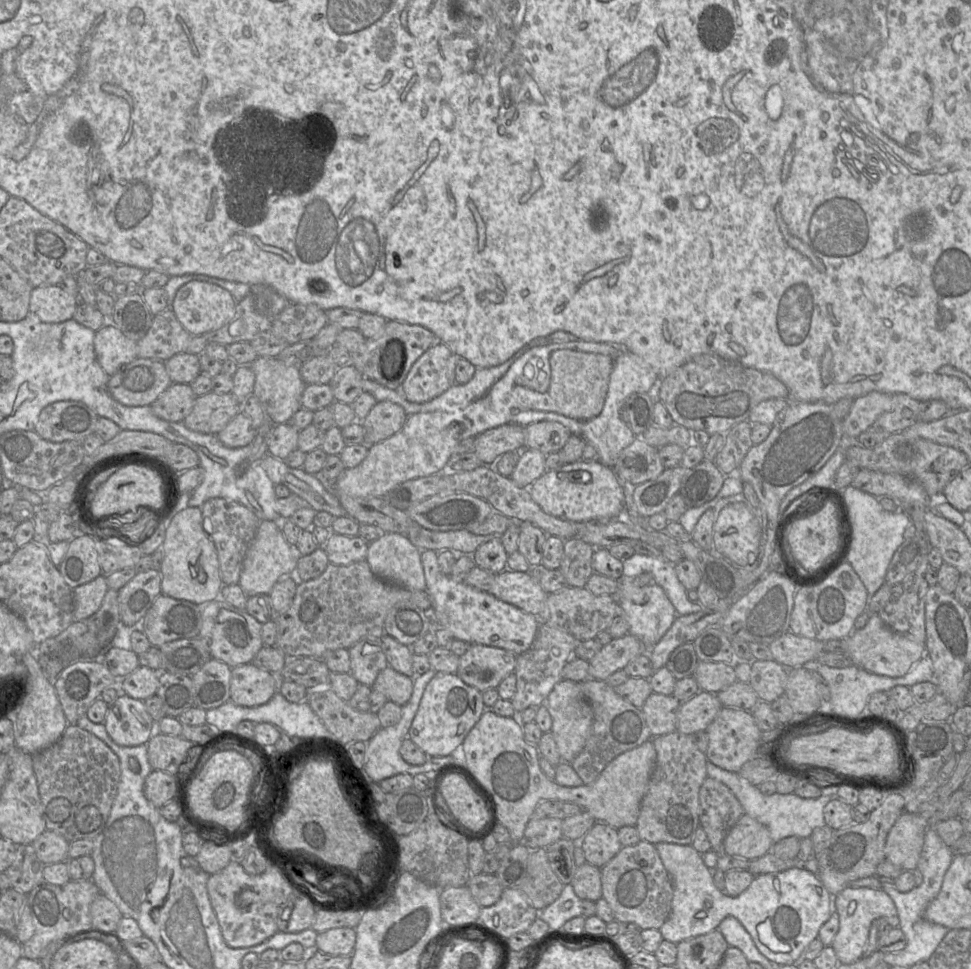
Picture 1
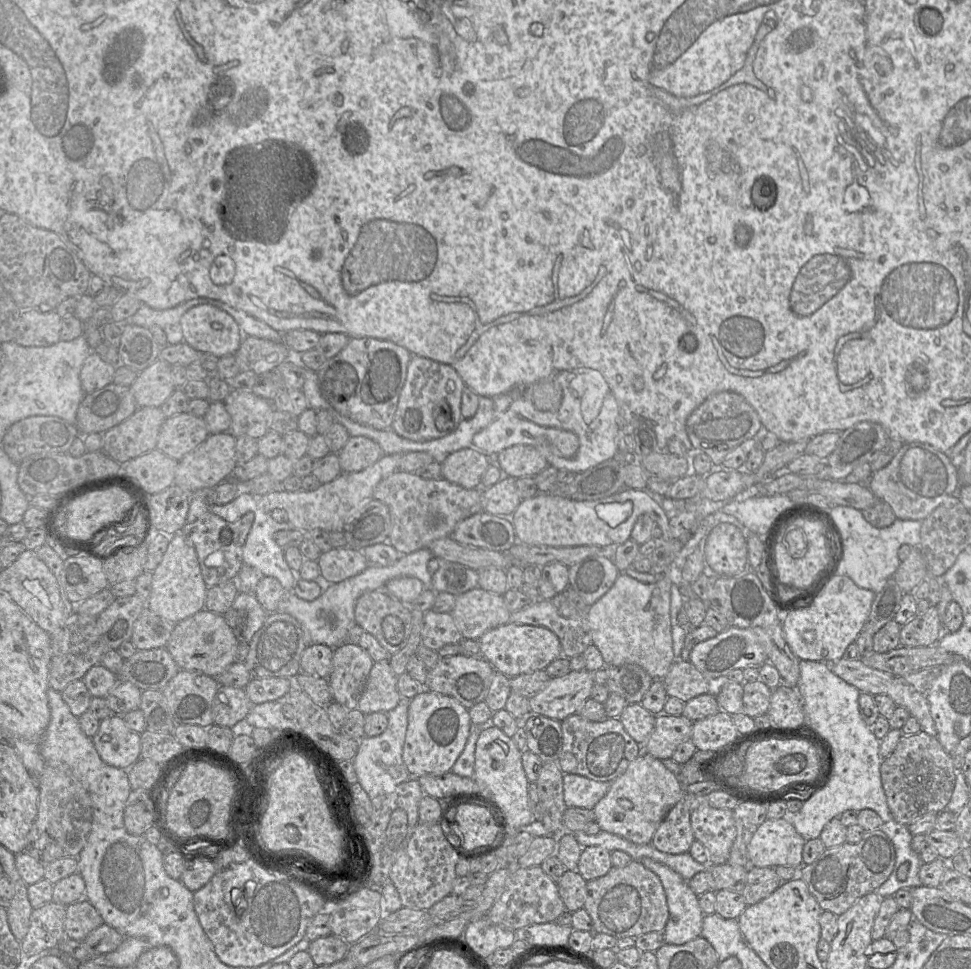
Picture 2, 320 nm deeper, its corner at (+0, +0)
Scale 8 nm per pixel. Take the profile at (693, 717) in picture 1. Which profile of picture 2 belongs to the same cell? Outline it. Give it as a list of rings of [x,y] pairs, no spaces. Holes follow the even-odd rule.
[[[664,712],[656,715],[654,729],[643,747],[649,755],[664,760],[672,758],[676,748],[691,737],[693,721],[684,715],[672,716]]]

